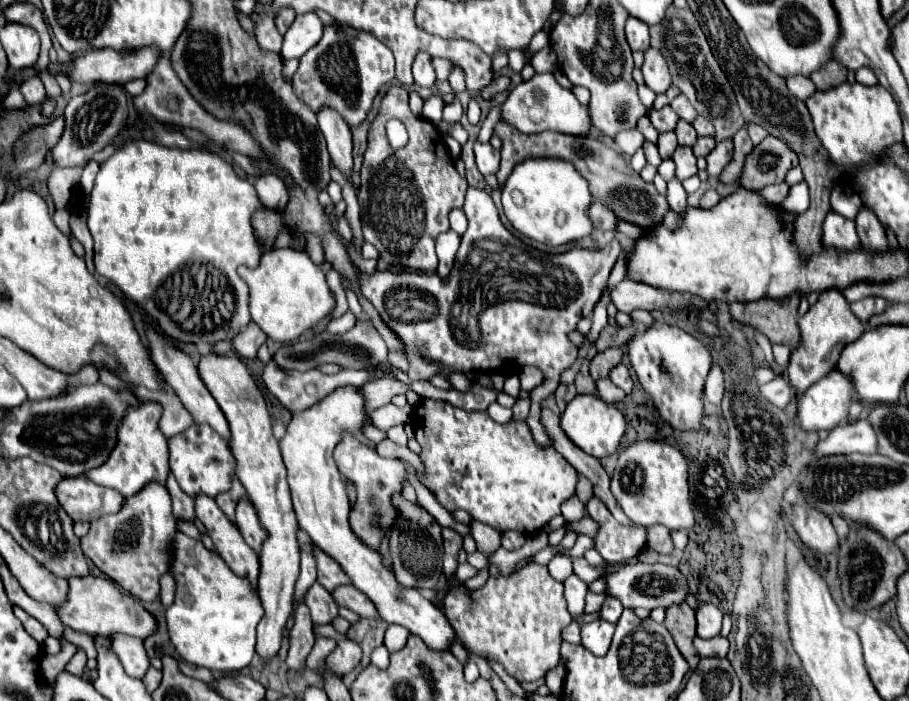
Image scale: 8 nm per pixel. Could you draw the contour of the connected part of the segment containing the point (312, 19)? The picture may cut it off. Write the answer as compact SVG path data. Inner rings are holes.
M313 12L299 14L283 36L285 40L281 46L281 56L285 60L291 58L299 60L309 48L313 48L321 40L321 32L323 32L323 24Z

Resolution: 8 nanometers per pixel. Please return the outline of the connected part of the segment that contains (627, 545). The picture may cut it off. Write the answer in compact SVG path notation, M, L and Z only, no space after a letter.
M593 496L587 502L587 516L599 524L593 542L595 542L595 550L603 556L603 560L611 564L623 562L635 558L643 550L643 540L633 530L645 530L645 528L637 524L629 524L629 526L619 524L597 496Z

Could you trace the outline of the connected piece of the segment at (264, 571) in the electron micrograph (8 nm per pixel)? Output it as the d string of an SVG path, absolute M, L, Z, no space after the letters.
M207 352L201 356L197 364L199 374L209 388L211 396L217 400L219 408L223 410L229 428L231 428L231 450L237 458L237 478L245 486L251 504L259 516L267 538L263 542L261 560L261 574L259 574L259 598L265 610L257 626L257 654L265 660L277 656L281 648L281 634L287 626L287 618L291 616L291 602L293 602L293 588L299 576L299 542L297 542L297 520L291 506L291 494L287 488L287 472L279 452L279 442L275 442L271 432L271 418L265 404L261 390L255 386L247 366L237 358L215 356Z

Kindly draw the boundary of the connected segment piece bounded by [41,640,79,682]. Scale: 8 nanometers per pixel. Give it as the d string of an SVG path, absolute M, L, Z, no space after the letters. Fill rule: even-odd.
M65 640L59 654L55 654L55 656L49 656L49 654L47 654L47 656L43 656L43 660L41 660L41 676L43 676L47 682L55 682L57 674L63 672L65 664L73 658L75 652L79 652L79 646L75 646L75 644L71 644L71 642Z

